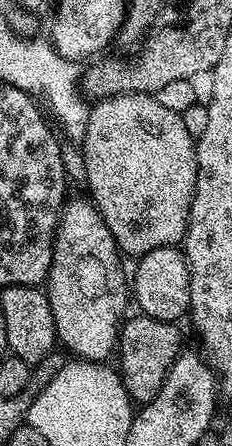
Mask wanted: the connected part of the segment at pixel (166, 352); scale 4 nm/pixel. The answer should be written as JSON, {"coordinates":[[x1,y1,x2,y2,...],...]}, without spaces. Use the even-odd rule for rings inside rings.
{"coordinates":[[140,314,130,315,121,325,119,333,119,371,121,381,127,390,130,400,138,405,151,402,155,394,159,394,159,386,167,378,175,358,183,351,181,332,176,323,168,320,156,320]]}

